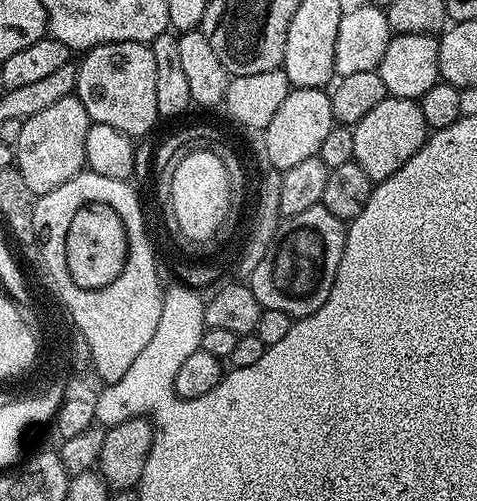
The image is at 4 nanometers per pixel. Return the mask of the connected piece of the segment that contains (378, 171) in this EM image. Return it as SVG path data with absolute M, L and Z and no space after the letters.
M389 95L370 112L370 116L353 126L353 131L354 161L364 167L364 175L368 175L374 183L388 179L388 175L396 175L396 171L400 171L400 167L404 167L404 163L408 163L408 159L420 151L428 136L421 104Z

